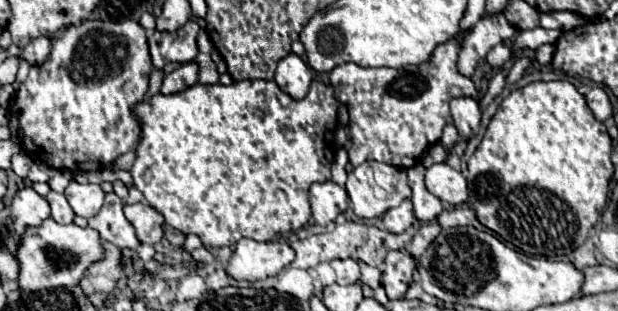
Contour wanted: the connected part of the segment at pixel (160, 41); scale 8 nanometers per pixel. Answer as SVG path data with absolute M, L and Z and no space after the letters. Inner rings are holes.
M188 20L174 34L154 32L148 38L154 66L164 68L168 62L192 62L198 54L198 48L196 48L198 30L200 30L198 24L194 20Z

